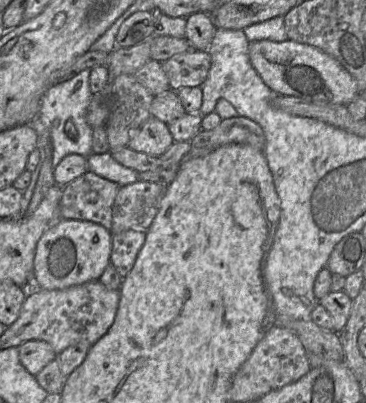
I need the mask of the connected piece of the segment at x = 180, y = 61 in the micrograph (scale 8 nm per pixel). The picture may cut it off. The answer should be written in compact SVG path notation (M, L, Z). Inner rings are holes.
M189 50L176 54L162 62L170 89L177 91L182 87L197 87L207 79L211 66L211 56L207 51Z

